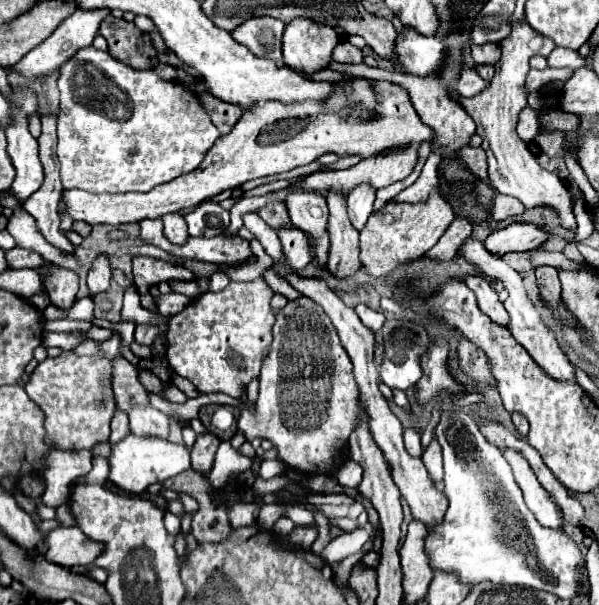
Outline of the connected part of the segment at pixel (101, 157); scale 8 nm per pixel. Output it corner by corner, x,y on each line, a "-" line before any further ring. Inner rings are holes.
84,48
72,56
58,78
58,160
62,166
62,186
92,194
100,192
148,192
186,172
198,168
220,136
198,96
178,82
162,80
154,70
134,70
108,52

